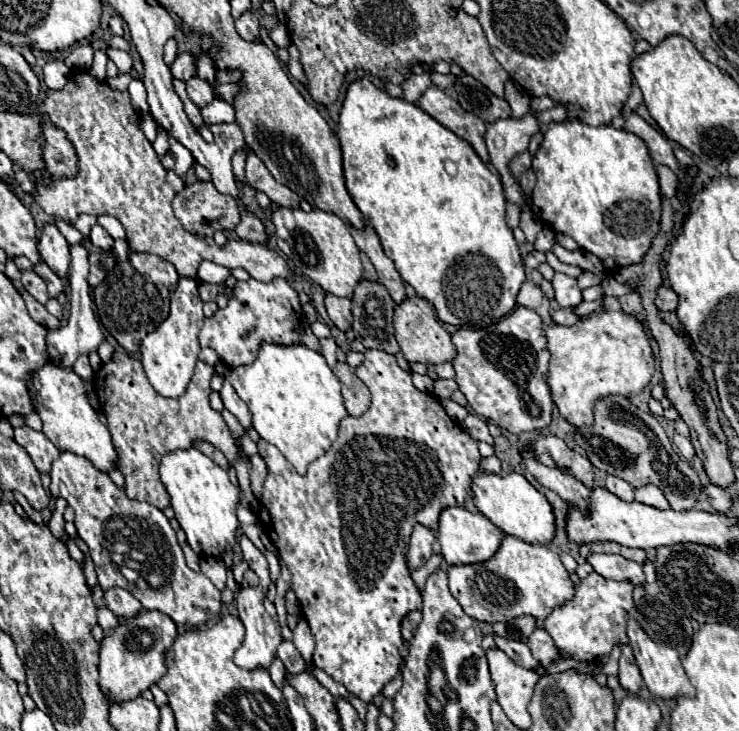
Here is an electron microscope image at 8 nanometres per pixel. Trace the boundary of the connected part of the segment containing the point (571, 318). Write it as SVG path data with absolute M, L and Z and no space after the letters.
M556 309L552 311L552 321L558 325L574 325L578 321L578 315L572 309Z

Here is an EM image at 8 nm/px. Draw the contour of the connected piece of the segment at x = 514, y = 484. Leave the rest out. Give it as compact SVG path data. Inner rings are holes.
M478 471L472 479L472 493L476 509L506 535L518 537L526 543L546 543L554 537L554 513L550 503L520 473L496 475Z

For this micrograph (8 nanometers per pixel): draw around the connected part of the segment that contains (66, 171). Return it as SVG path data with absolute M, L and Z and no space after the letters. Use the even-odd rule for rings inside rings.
M44 115L42 129L44 129L44 137L46 137L44 163L46 163L48 173L52 177L62 177L62 175L72 177L76 173L76 153L72 149L72 143L66 139L64 131L50 125L46 115Z

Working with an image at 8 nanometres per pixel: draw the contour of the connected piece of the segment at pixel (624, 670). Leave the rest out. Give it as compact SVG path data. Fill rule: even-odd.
M622 645L622 655L620 655L620 673L618 673L620 685L630 691L630 693L638 693L642 687L642 675L634 663L634 655L630 645Z

